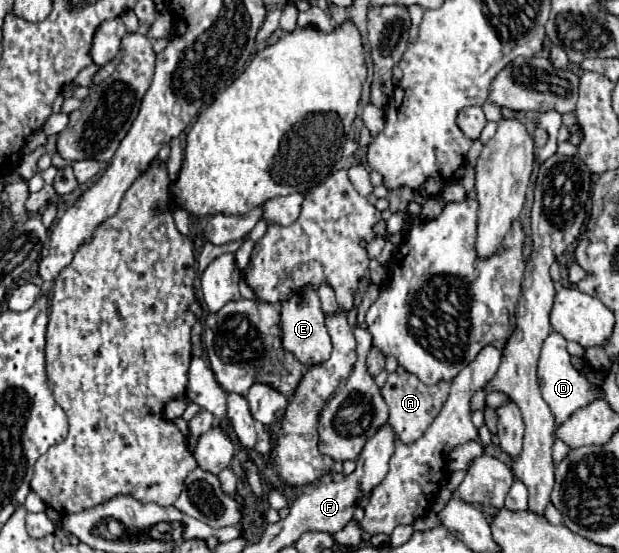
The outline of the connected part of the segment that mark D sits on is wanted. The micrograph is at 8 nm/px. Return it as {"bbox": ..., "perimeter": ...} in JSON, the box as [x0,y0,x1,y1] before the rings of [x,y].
{"bbox":[539,332,603,426],"perimeter":[[[551,332],[547,336],[547,340],[543,342],[541,348],[541,358],[539,358],[539,388],[541,388],[541,396],[543,400],[549,404],[553,416],[555,416],[555,424],[561,426],[565,420],[569,420],[569,416],[573,412],[577,412],[579,408],[591,404],[597,398],[603,398],[603,392],[597,384],[593,384],[589,378],[585,378],[569,360],[569,352],[567,352],[567,340],[557,334]]]}

